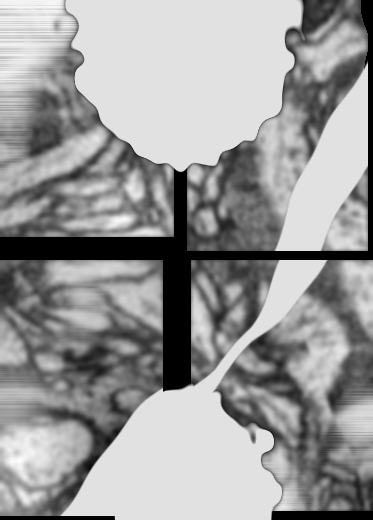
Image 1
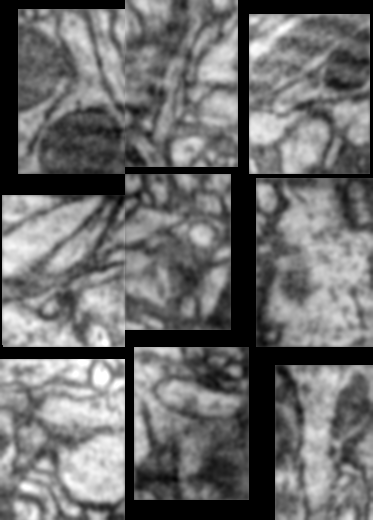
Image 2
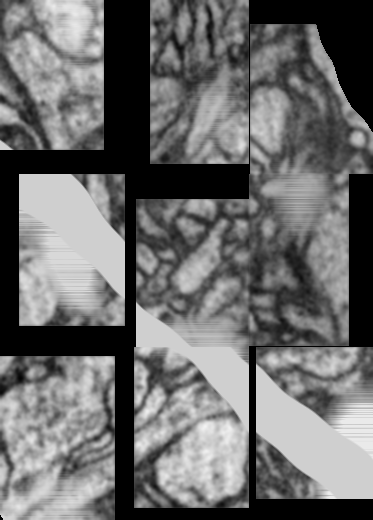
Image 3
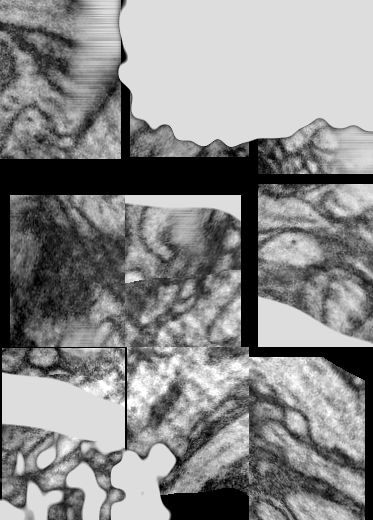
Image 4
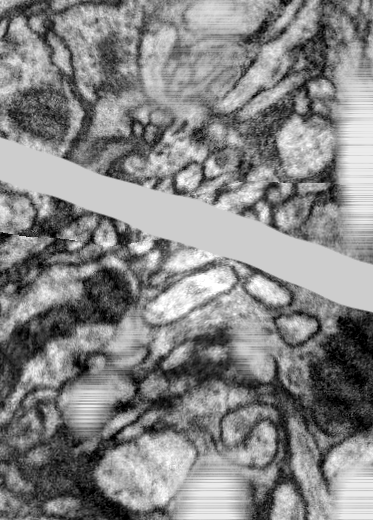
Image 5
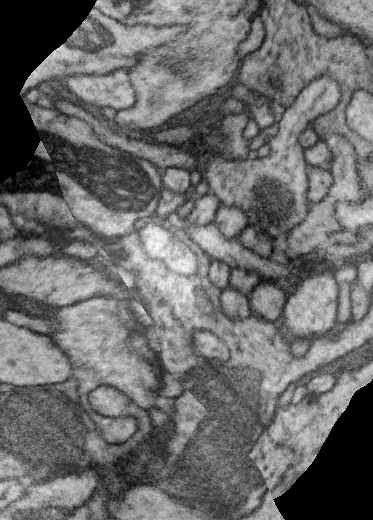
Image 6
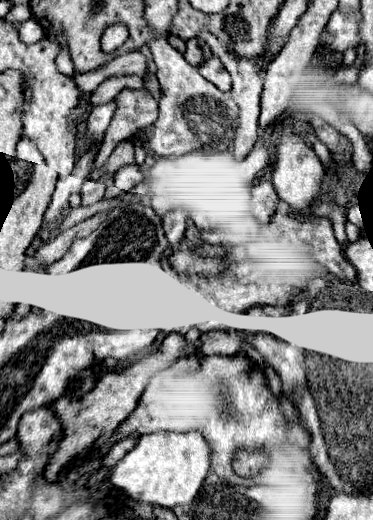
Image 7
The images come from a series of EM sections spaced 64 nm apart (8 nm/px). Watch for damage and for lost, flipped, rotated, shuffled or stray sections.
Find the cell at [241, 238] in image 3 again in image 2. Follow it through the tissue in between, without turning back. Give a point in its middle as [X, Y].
[204, 202]

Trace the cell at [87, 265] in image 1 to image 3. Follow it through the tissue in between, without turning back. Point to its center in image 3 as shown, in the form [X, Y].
[199, 265]

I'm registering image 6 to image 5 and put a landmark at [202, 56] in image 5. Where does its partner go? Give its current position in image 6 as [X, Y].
[335, 145]

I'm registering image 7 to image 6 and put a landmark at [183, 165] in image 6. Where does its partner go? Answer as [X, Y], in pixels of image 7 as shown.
[121, 161]

